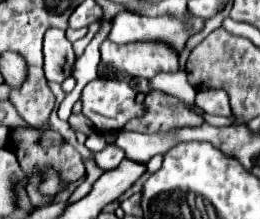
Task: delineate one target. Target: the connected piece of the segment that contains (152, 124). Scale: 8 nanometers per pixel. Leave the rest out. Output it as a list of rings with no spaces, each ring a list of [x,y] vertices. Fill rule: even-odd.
[[[165,92],[147,94],[145,106],[147,106],[147,112],[141,118],[127,122],[123,130],[153,134],[161,130],[179,128],[179,126],[199,126],[203,122],[201,116],[197,116],[183,104],[183,100]]]

